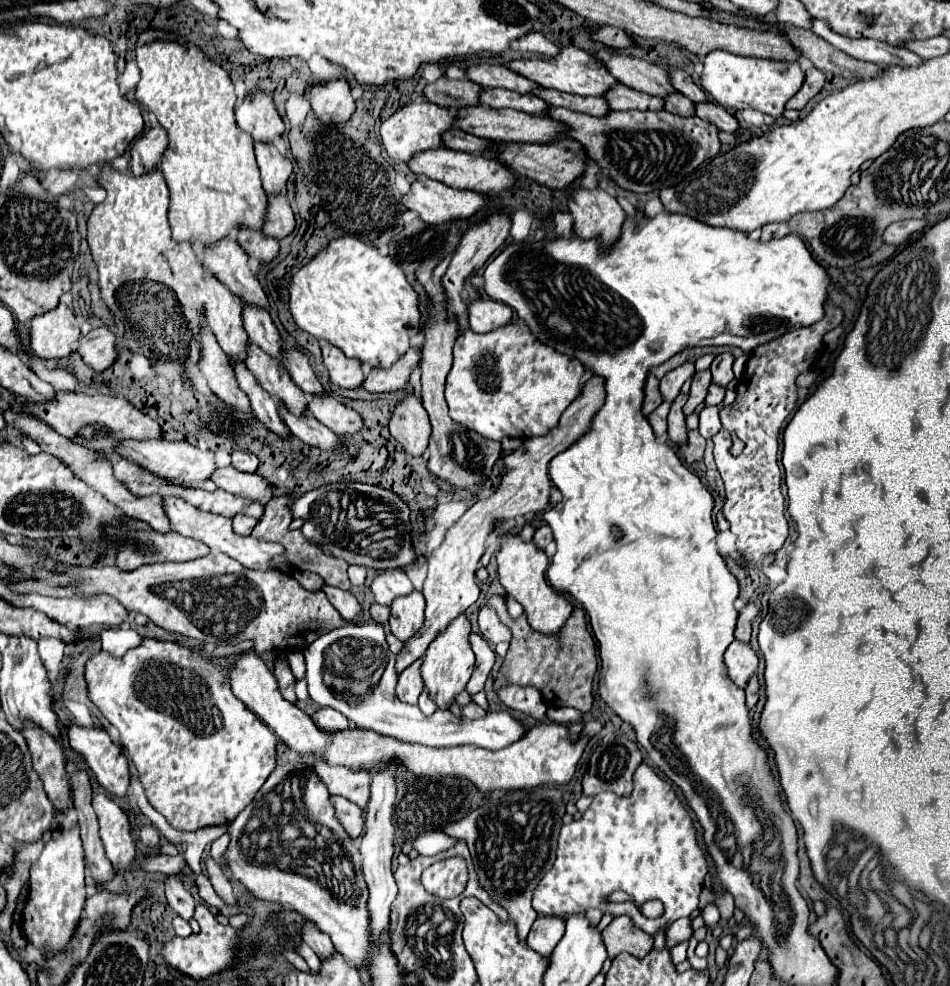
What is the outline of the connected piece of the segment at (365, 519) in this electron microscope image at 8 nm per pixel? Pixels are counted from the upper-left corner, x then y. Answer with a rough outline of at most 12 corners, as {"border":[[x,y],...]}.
{"border":[[329,483],[291,501],[301,533],[349,565],[417,561],[391,489]]}

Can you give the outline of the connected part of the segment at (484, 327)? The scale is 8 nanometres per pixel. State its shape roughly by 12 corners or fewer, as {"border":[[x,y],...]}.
{"border":[[493,299],[469,305],[469,325],[489,333],[507,325],[513,309]]}

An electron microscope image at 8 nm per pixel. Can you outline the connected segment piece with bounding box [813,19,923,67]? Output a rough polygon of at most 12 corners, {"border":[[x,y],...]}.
{"border":[[813,19],[813,33],[843,53],[877,65],[921,65],[905,47],[849,39]]}

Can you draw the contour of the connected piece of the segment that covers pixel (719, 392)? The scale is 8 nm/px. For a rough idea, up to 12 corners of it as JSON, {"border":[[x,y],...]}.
{"border":[[711,385],[705,397],[707,407],[719,405],[725,389]]}

